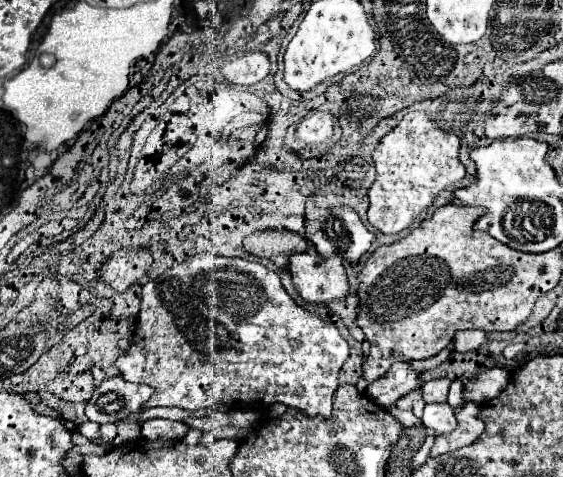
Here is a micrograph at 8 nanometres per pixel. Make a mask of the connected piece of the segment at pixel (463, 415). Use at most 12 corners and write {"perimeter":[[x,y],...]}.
{"perimeter":[[476,403],[456,411],[458,425],[436,435],[428,457],[462,449],[482,435]]}

